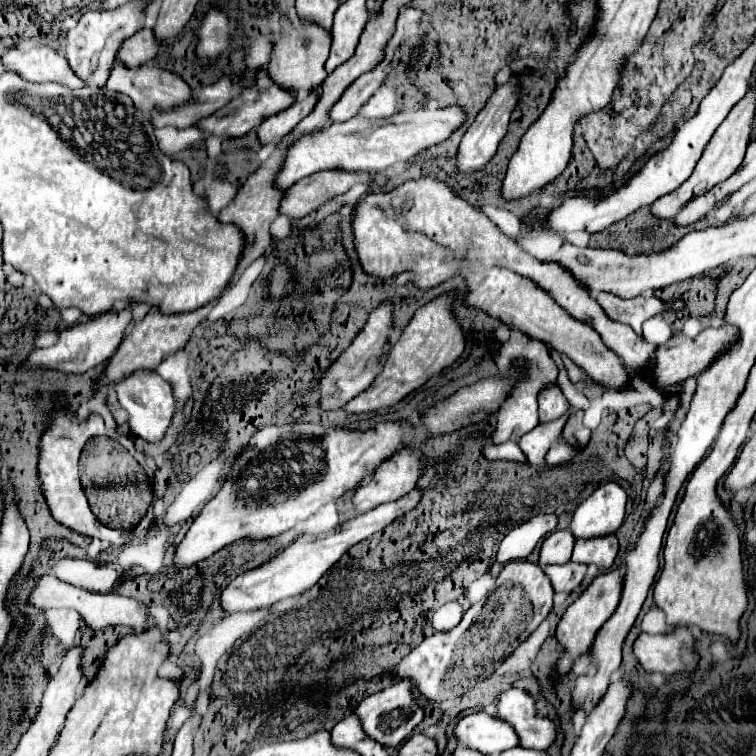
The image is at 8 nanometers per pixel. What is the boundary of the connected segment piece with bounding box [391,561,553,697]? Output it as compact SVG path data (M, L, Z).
M511 561L497 577L495 591L475 603L463 615L461 623L441 635L427 637L400 664L395 665L393 678L415 681L419 695L463 695L471 689L471 681L489 677L497 661L507 657L519 641L525 641L553 607L553 587L545 571L529 561Z

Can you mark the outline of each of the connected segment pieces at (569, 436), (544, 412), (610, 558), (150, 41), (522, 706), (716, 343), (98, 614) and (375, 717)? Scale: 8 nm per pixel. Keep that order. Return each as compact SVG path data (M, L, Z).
M579 409L567 419L561 439L575 449L583 449L589 443L589 435L591 435L591 431L583 425L583 411Z
M559 385L545 387L539 395L539 423L549 423L553 419L559 419L563 415L571 415L573 409L563 395Z
M607 535L601 539L579 539L573 549L571 561L597 565L601 571L609 571L617 557L617 537Z
M141 29L133 37L121 43L121 51L117 51L117 61L129 63L129 67L139 67L157 55L157 39L151 29Z
M511 687L497 697L497 719L507 721L519 735L519 745L527 749L547 749L555 739L555 725L535 715L535 699L523 689Z
M721 327L721 329L703 329L699 335L695 337L687 337L683 333L675 333L671 335L671 339L667 343L661 343L657 347L657 363L653 363L655 367L655 379L657 379L657 387L669 387L669 385L677 385L683 383L687 377L693 377L697 371L703 371L707 365L713 363L713 359L735 341L737 333L733 327Z
M45 575L37 581L33 593L29 595L29 603L37 605L37 607L43 607L43 609L51 609L51 607L71 607L75 611L81 613L81 617L85 619L85 623L91 627L91 629L103 629L107 625L127 625L131 629L143 629L147 627L147 615L141 607L139 601L131 599L131 597L123 597L123 595L117 595L117 593L109 593L109 595L99 595L99 593L91 593L91 591L85 591L81 587L75 587L75 585L69 585L53 575Z
M399 681L399 683L391 685L385 691L379 691L375 695L365 697L359 703L359 707L355 709L355 715L361 719L361 727L363 727L363 731L371 739L377 739L377 743L387 745L389 749L395 749L423 721L425 711L413 703L413 697L411 697L411 681Z

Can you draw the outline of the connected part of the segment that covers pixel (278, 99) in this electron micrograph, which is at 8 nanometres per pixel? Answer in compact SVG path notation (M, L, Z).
M261 69L261 71L257 73L257 83L255 83L249 91L245 89L245 91L241 93L241 97L233 99L227 107L223 107L221 111L213 113L213 115L207 117L207 119L197 121L195 127L197 127L203 135L217 135L217 137L243 137L243 135L249 133L251 129L257 129L267 117L277 115L279 111L285 111L287 107L291 107L293 101L295 101L293 95L287 93L287 91L283 91L279 85L275 85L275 83L267 77L267 73Z

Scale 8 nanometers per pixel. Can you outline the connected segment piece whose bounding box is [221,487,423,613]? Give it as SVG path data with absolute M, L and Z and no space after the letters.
M415 487L413 491L409 491L409 495L403 495L395 503L383 503L381 507L375 507L373 511L367 511L355 519L349 519L331 531L325 531L319 535L307 535L307 533L301 535L293 545L289 545L281 553L277 553L269 563L263 563L257 569L251 569L251 571L237 575L221 593L223 609L227 609L229 613L237 613L237 611L271 607L271 605L279 603L281 599L293 597L293 595L301 593L303 589L313 587L321 579L321 575L325 571L329 571L349 547L353 547L355 543L385 529L391 521L395 521L397 517L415 509L417 503L421 501L421 495L423 495L423 489Z

